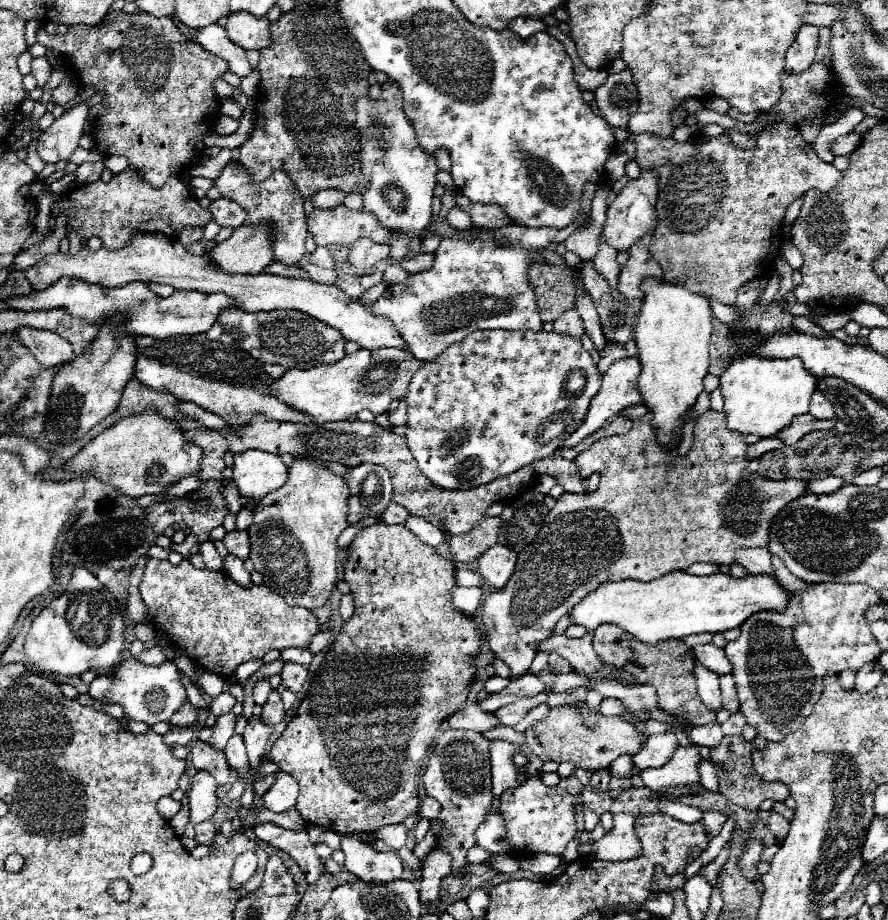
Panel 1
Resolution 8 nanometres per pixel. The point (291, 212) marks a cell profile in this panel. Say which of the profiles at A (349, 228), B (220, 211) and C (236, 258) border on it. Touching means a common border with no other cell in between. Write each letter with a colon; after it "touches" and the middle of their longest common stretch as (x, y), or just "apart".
A: touches (306, 224)
B: touches (237, 204)
C: touches (269, 234)

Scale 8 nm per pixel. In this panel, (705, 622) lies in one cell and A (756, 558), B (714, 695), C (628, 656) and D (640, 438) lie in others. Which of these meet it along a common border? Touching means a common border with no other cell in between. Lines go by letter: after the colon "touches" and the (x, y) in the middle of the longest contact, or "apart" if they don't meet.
A: touches (763, 574)
B: apart
C: touches (634, 636)
D: touches (622, 580)

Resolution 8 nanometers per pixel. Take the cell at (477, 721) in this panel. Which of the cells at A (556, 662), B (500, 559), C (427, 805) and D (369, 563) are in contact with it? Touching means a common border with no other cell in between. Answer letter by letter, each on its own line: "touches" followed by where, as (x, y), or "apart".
A: apart
B: apart
C: apart
D: touches (454, 712)

